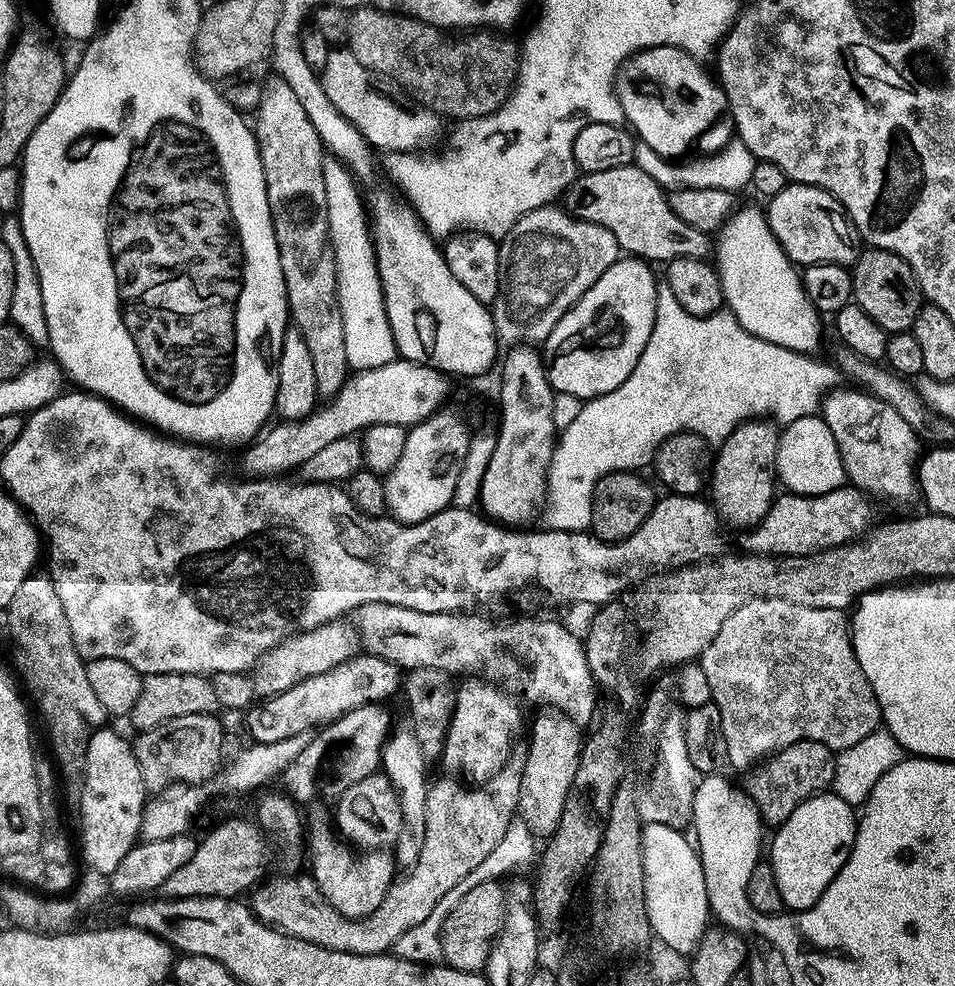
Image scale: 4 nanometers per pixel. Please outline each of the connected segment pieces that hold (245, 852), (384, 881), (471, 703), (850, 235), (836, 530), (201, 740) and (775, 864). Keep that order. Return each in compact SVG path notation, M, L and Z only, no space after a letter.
M255 819L252 820L224 820L220 825L217 826L213 832L208 832L202 839L197 843L196 850L193 857L186 862L186 866L181 866L179 870L174 870L174 874L170 874L170 878L166 878L166 882L162 882L158 889L159 895L166 900L181 900L182 898L206 898L207 896L227 896L229 898L240 898L243 897L249 890L255 889L257 885L261 883L269 875L268 863L272 860L272 848L273 845L270 843L269 837L266 835L263 828L260 827L259 823Z
M320 808L310 820L310 831L306 836L306 848L312 851L310 875L317 889L343 916L359 918L368 916L384 900L394 879L394 856L388 850L364 850L357 854L334 831L330 812Z
M468 678L463 681L464 685L459 685L458 695L456 697L456 710L454 712L454 718L450 724L450 730L448 731L448 738L444 744L444 754L442 757L442 764L445 764L448 768L468 768L468 772L473 776L473 781L483 782L490 779L494 773L498 770L502 770L508 765L509 760L513 759L514 752L512 752L512 743L516 740L516 735L520 732L520 704L515 695L511 691L505 690L499 684L490 684L483 678Z
M785 183L778 194L774 194L767 201L766 207L767 223L774 238L779 242L785 255L797 266L807 266L810 264L839 264L841 266L851 266L856 263L858 255L857 237L854 235L854 229L847 216L844 215L844 209L835 198L826 190L818 186L809 184Z
M851 486L832 489L820 496L777 495L766 518L747 533L747 551L758 556L811 556L813 552L851 544L873 527L871 503L867 492Z
M186 714L186 718L174 718L162 726L139 733L132 740L134 758L138 758L138 770L142 770L142 782L149 793L159 794L174 784L203 785L211 781L222 768L222 740L226 726L216 714Z
M829 790L802 802L802 806L798 806L798 810L794 810L794 814L790 814L790 818L786 818L786 822L775 829L776 837L773 840L771 837L770 840L770 848L772 844L770 863L774 870L774 878L778 878L778 891L782 894L785 909L804 912L810 906L814 906L814 902L818 902L818 898L822 898L826 886L830 886L830 882L834 882L834 878L842 870L846 858L850 858L857 827L857 809Z

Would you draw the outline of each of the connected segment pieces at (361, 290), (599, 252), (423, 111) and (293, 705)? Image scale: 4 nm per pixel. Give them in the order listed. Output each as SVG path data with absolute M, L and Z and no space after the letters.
M335 158L324 161L324 186L328 208L328 238L336 267L336 307L341 318L344 350L349 369L357 372L370 371L378 366L386 366L397 359L396 343L392 341L392 331L384 310L384 296L380 292L380 276L376 273L376 252L372 249L370 224L366 219L366 208L362 196L356 193L357 181L351 172Z
M560 206L535 208L520 216L499 245L498 294L490 311L493 331L508 346L543 345L562 314L622 256L610 230L577 220Z
M337 47L326 62L326 70L319 73L322 90L326 90L326 98L330 100L334 110L362 134L362 138L373 149L381 153L393 152L419 153L427 140L432 140L440 132L441 117L423 106L403 104L395 100L388 92L380 92L377 77L352 53L351 47Z
M358 654L326 674L306 678L293 688L271 695L271 699L265 704L260 702L249 707L246 712L248 736L257 744L282 742L286 738L294 738L303 732L311 733L355 708L388 702L388 699L400 688L402 669L400 665L385 660L383 657L367 655Z

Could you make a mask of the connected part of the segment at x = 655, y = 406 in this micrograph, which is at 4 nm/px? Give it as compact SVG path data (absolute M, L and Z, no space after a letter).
M667 286L661 287L656 294L656 317L654 318L654 326L652 327L652 333L650 334L650 342L646 342L646 350L642 350L642 358L638 358L638 366L634 366L634 370L630 370L630 378L626 378L626 382L622 382L622 386L618 386L618 390L610 390L610 394L602 394L601 396L595 396L592 400L585 400L581 403L580 409L578 410L578 418L574 418L574 423L570 426L566 426L566 430L562 433L559 433L558 443L552 449L552 461L550 462L550 466L548 467L548 498L544 505L544 510L542 513L542 520L545 520L547 527L554 532L583 532L585 530L591 529L592 527L592 495L594 494L594 490L598 486L598 482L601 478L603 478L606 474L610 474L611 472L631 472L633 470L644 470L640 468L644 468L653 463L656 458L656 451L658 450L658 446L662 442L666 442L666 438L670 438L674 434L678 434L679 432L696 432L702 439L707 440L709 445L719 446L724 443L724 439L730 435L734 429L736 429L740 424L743 424L744 421L750 420L753 418L771 418L776 422L789 422L794 419L800 419L803 416L811 416L813 413L817 411L821 407L821 401L825 396L833 389L839 389L842 384L842 375L840 369L836 367L835 363L828 362L828 364L823 364L822 361L811 358L809 355L803 354L801 352L791 352L790 350L786 350L782 346L774 346L774 342L766 342L762 338L758 338L750 334L746 329L741 327L739 323L729 314L727 311L721 310L715 312L713 316L691 316L690 314L686 314L684 310L682 310L682 306L678 306L678 302L674 302L674 296L670 294L670 290Z

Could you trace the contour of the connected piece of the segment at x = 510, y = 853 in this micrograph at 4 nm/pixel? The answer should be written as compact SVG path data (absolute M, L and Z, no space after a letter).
M521 820L513 821L511 826L507 828L503 840L498 842L498 846L486 856L482 865L475 867L474 870L462 880L462 882L458 883L457 886L454 886L453 890L450 890L449 893L438 902L434 910L430 912L430 917L426 918L421 925L402 934L402 937L398 938L398 941L395 942L391 953L398 957L402 957L404 960L414 961L416 963L437 963L442 958L440 940L441 928L444 925L446 918L449 917L451 911L462 902L463 898L466 898L467 894L470 894L471 890L474 890L475 887L480 886L482 883L494 879L501 879L503 877L502 874L514 870L522 870L528 867L531 863L533 865L538 852L538 844L536 848L535 843L537 844L536 837L524 822Z

